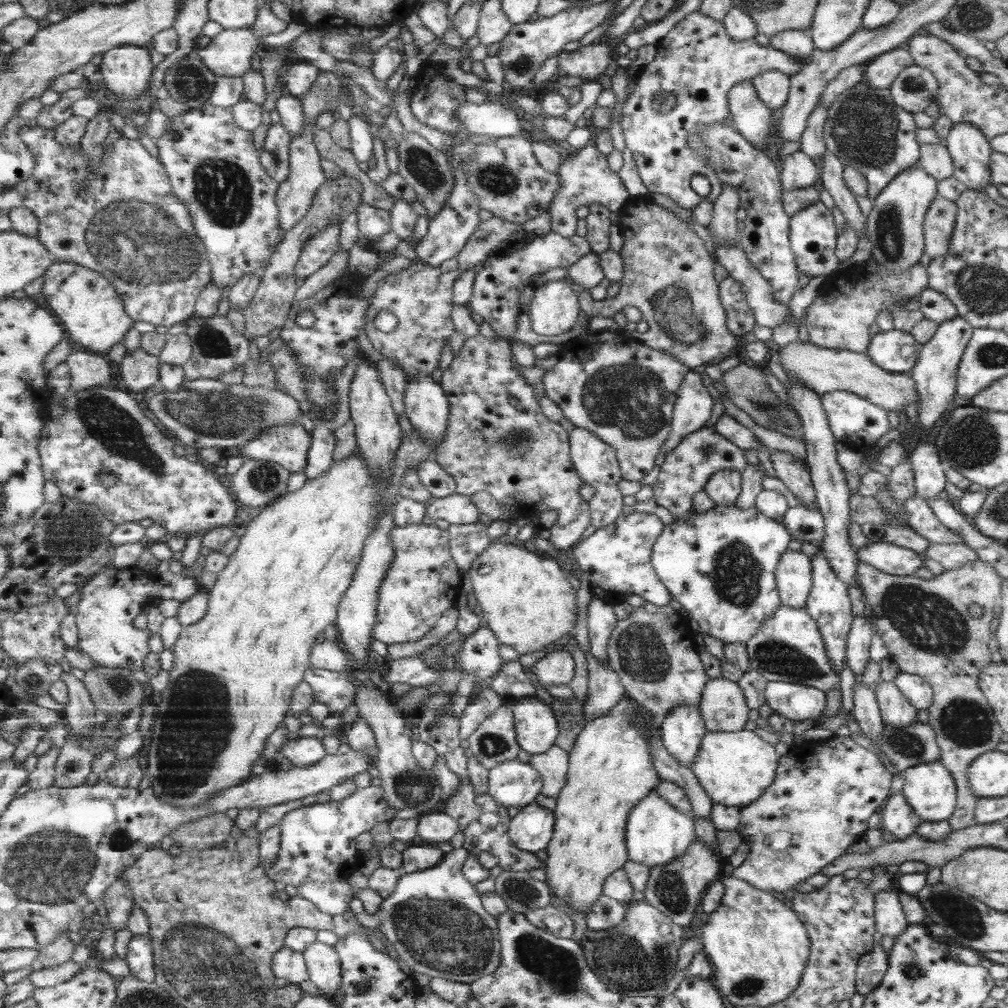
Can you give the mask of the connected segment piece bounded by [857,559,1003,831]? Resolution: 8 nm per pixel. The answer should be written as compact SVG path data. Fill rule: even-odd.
M983 560L965 564L958 570L944 570L932 580L918 578L915 574L910 576L896 576L882 572L876 567L861 562L858 565L858 584L866 597L866 606L869 617L873 621L875 632L880 635L888 650L888 657L898 664L901 672L916 674L930 683L933 690L932 706L927 708L927 723L936 733L936 743L940 747L940 762L954 777L957 794L957 806L949 824L952 831L965 827L975 826L975 807L978 797L972 792L968 784L968 767L978 755L996 749L1003 734L992 707L988 704L982 689L978 686L978 678L982 668L992 663L988 642L994 637L990 631L990 622L994 618L994 606L1001 604L1002 578L994 567ZM970 604L978 604L984 609L982 618L970 616Z

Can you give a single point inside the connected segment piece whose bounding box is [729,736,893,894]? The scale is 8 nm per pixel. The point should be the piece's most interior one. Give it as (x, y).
(823, 794)

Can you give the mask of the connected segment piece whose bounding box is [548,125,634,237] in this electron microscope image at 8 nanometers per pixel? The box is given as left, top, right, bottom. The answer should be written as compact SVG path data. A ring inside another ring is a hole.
M612 126L595 129L595 134L586 149L579 149L578 153L566 155L564 164L558 174L562 177L562 190L558 192L552 208L548 210L552 217L551 228L554 232L562 233L564 236L572 237L578 234L578 208L590 204L602 204L608 206L613 212L620 212L622 206L626 206L634 199L628 192L622 176L610 166L607 154L598 148L598 135L612 130Z

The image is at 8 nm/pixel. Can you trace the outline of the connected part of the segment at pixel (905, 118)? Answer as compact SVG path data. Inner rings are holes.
M866 80L860 81L854 88L848 88L840 93L834 100L834 104L828 108L826 121L823 127L823 141L829 153L838 157L845 165L860 170L866 177L867 197L873 201L876 195L890 184L890 180L908 170L919 166L920 144L916 140L916 129L918 128L913 120L914 113L900 108L893 100L889 89L880 90L870 86Z

